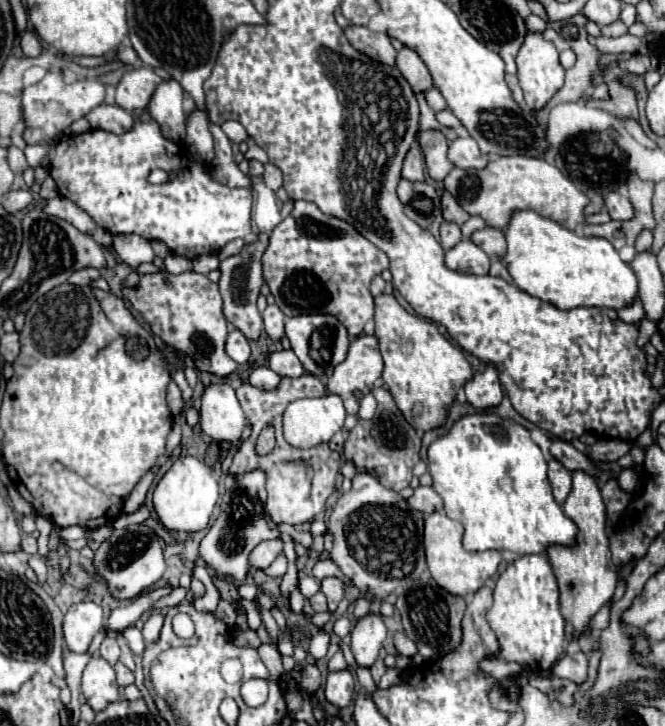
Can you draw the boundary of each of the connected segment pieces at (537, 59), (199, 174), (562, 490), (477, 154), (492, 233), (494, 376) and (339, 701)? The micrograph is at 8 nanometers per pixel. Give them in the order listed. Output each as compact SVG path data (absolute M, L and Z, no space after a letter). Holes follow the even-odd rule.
M527 32L515 62L525 102L535 102L535 108L541 110L563 86L565 68L559 62L559 50L541 32Z
M135 120L135 128L121 136L105 130L89 130L79 136L63 136L53 148L49 174L55 180L59 194L81 206L107 232L139 234L147 240L161 240L173 254L185 256L189 260L203 254L217 254L227 242L245 238L251 232L251 190L229 188L215 182L203 164L189 160L179 144L167 140L161 134L161 128L155 120ZM155 168L171 172L171 180L167 184L151 184L147 178Z
M555 458L549 460L549 482L553 488L553 496L559 504L565 502L567 494L571 492L571 472Z
M467 136L467 138L455 138L453 142L449 142L449 152L447 152L449 160L459 166L459 168L485 168L489 162L489 156L483 154L477 146L477 142Z
M483 228L483 230L477 230L471 240L483 248L489 256L497 256L497 258L503 258L505 250L507 250L507 242L503 238L503 230L497 230L497 228Z
M485 366L485 372L477 372L473 380L465 384L467 402L475 410L489 410L499 406L503 398L503 390L499 384L499 374L493 366Z
M331 672L325 682L325 698L337 708L345 708L353 700L353 688L355 688L355 678L351 672Z

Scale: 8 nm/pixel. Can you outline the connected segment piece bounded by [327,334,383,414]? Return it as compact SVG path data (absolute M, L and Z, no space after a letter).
M361 334L351 342L347 358L335 366L327 390L343 398L347 414L357 414L361 398L371 392L375 380L381 378L381 372L383 358L379 352L379 340Z

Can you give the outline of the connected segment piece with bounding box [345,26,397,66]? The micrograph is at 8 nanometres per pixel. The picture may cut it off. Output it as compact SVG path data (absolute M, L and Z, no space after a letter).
M349 26L345 28L345 36L349 38L351 46L363 54L367 54L371 60L377 60L381 64L393 66L395 64L395 48L391 46L387 34L373 32L363 26Z

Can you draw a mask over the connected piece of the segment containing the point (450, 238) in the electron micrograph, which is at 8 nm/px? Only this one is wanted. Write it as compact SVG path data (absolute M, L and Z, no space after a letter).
M443 222L441 224L441 246L445 250L451 250L457 242L461 242L461 228L457 224Z

